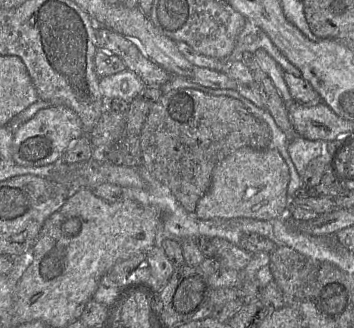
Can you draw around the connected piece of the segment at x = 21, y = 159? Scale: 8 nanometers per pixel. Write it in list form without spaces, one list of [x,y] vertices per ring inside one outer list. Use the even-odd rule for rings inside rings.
[[[51,105],[39,110],[29,121],[13,132],[12,155],[16,164],[39,167],[61,161],[62,155],[75,140],[84,136],[79,116],[70,108]]]

